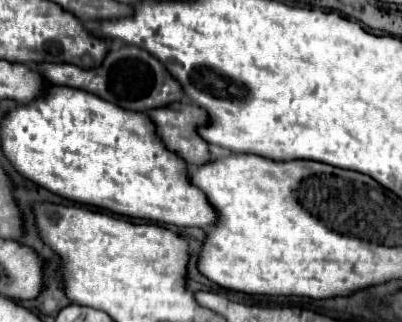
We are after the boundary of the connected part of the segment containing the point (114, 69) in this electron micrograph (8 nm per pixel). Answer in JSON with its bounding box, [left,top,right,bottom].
[36,45,186,113]

